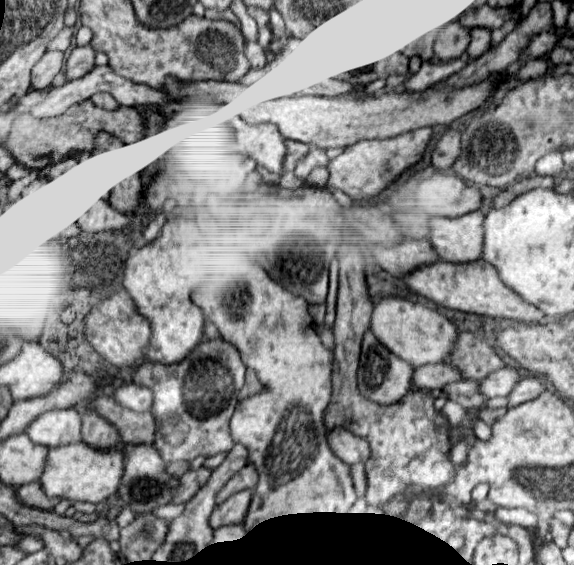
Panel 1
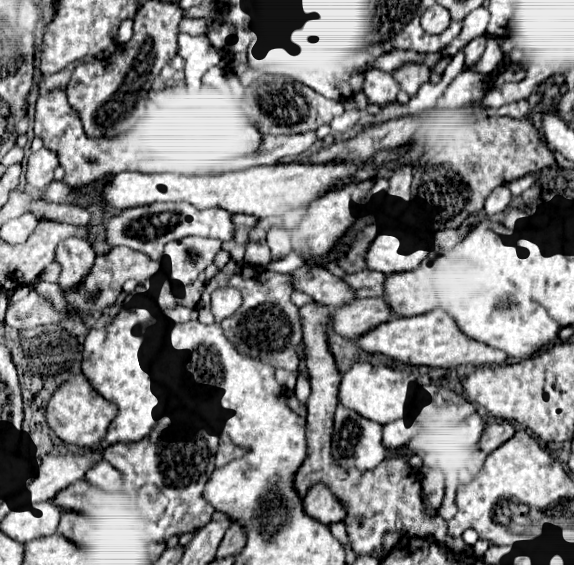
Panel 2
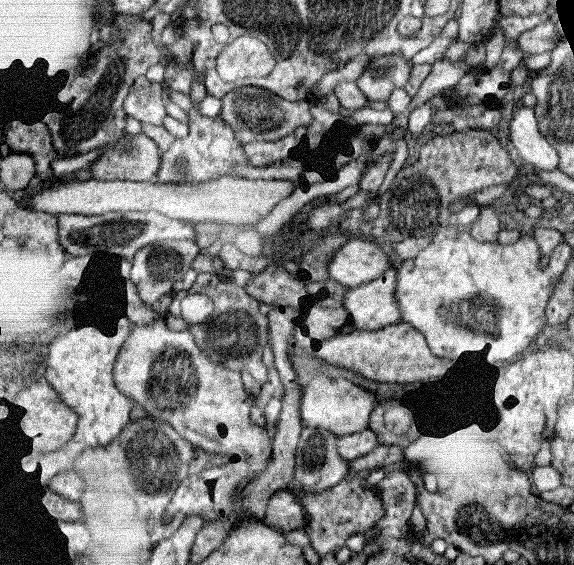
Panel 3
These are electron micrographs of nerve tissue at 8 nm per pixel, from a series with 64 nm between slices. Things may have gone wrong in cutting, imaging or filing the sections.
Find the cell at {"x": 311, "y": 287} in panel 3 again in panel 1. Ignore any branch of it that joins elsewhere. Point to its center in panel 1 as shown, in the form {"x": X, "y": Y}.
{"x": 414, "y": 224}

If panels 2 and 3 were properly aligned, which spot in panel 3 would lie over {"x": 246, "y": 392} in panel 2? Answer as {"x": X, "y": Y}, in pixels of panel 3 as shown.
{"x": 215, "y": 401}

